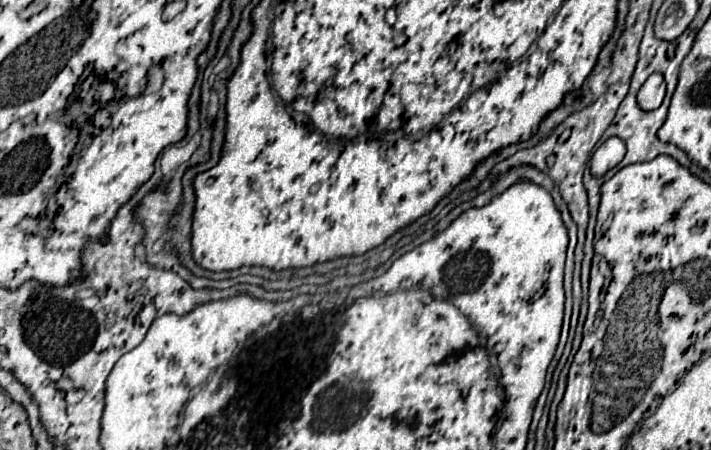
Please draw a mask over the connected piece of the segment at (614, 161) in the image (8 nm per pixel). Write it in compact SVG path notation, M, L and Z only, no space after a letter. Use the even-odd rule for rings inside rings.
M610 137L608 141L604 141L598 147L598 151L590 159L590 171L592 171L592 175L596 175L596 177L604 175L608 169L616 167L622 161L622 157L624 157L624 143L618 141L616 137L614 139Z

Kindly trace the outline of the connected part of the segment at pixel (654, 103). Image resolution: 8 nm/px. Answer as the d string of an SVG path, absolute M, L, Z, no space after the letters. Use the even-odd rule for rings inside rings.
M646 79L646 83L638 91L638 107L642 111L656 111L662 105L662 99L666 95L666 81L664 79Z

